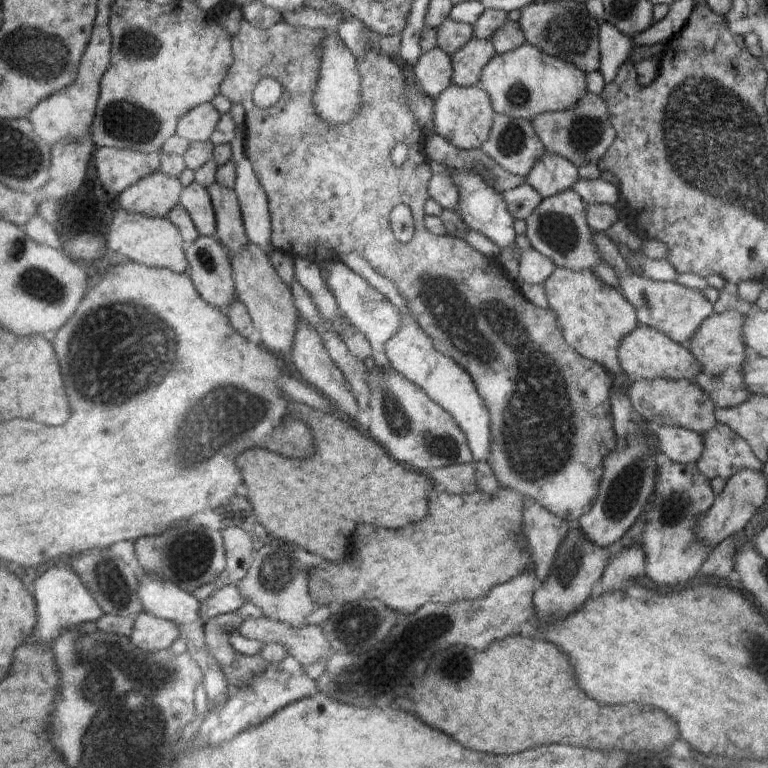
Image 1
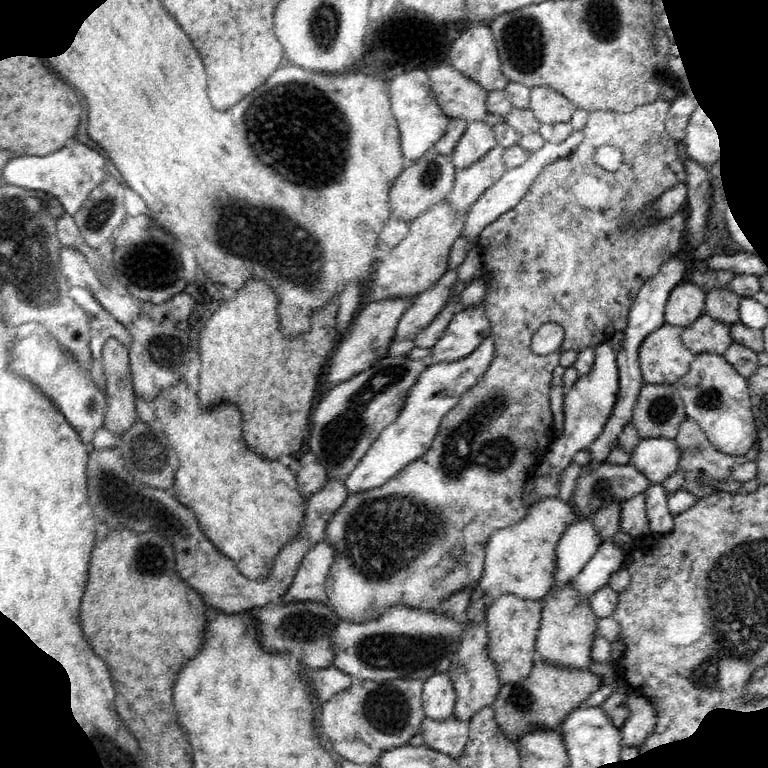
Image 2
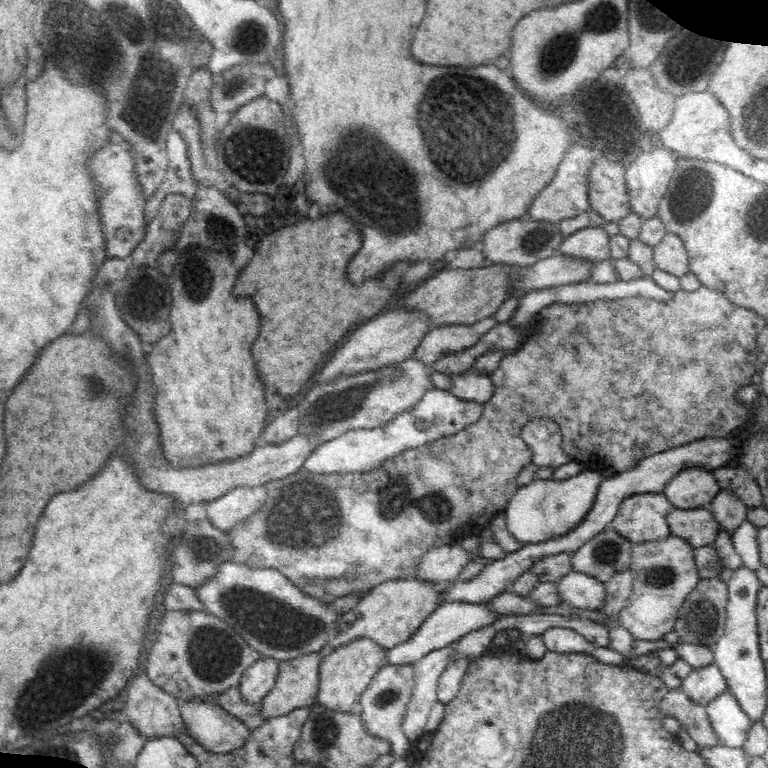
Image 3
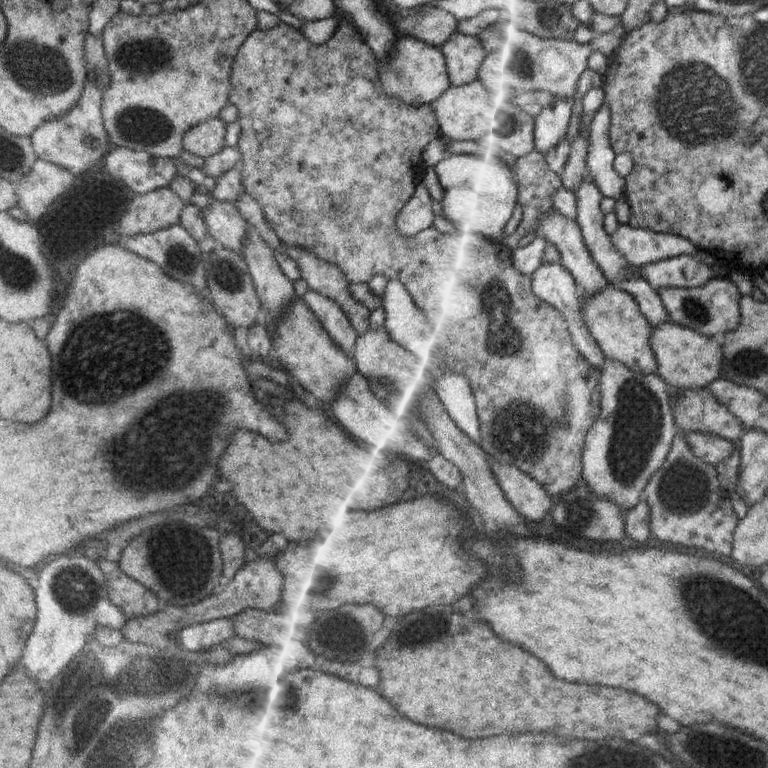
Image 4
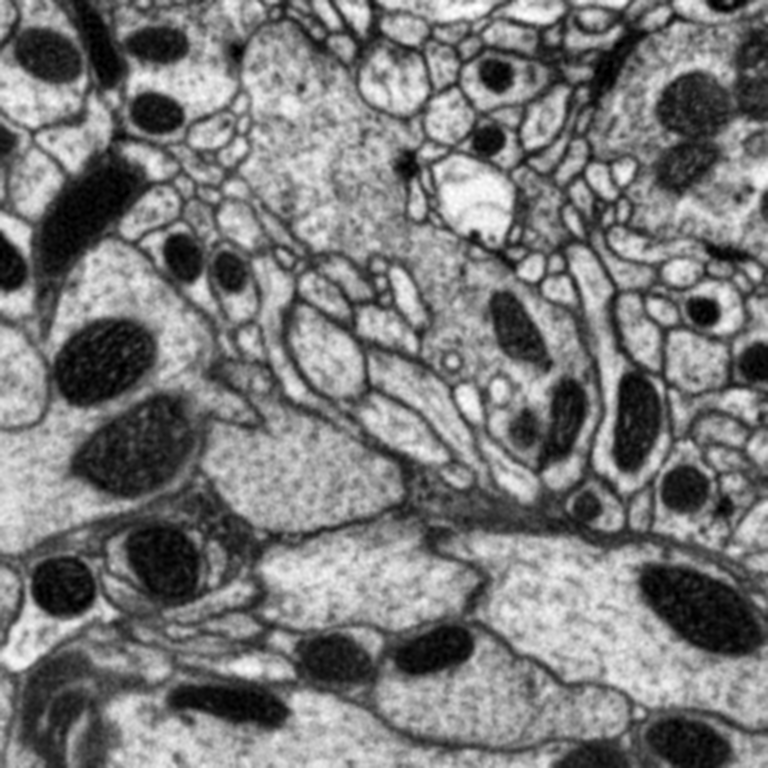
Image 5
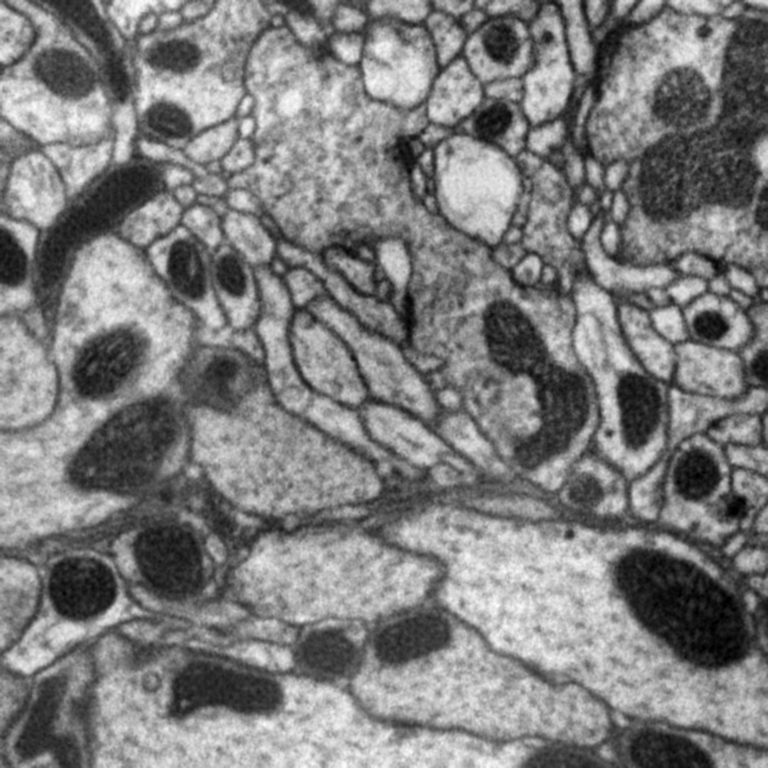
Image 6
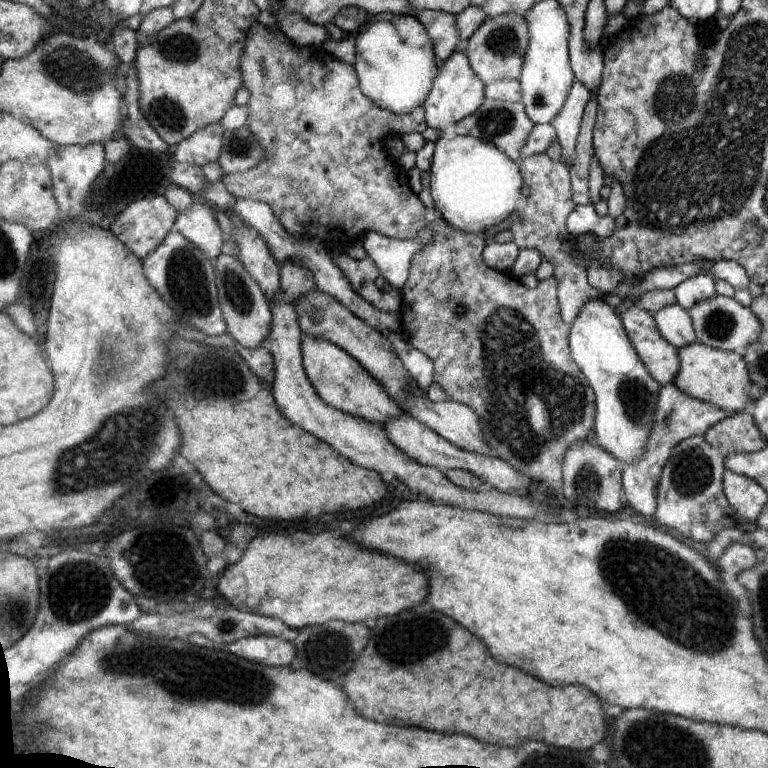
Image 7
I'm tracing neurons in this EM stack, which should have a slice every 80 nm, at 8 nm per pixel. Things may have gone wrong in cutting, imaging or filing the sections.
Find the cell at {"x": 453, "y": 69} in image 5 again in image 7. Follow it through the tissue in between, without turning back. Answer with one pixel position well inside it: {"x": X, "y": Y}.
{"x": 443, "y": 28}

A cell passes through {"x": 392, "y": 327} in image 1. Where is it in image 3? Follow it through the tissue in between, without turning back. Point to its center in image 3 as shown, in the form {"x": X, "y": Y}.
{"x": 475, "y": 387}

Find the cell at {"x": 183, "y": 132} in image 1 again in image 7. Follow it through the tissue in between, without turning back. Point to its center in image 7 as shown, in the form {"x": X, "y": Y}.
{"x": 204, "y": 148}

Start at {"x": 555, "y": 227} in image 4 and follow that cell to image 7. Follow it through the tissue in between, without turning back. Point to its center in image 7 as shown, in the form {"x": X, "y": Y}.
{"x": 626, "y": 393}

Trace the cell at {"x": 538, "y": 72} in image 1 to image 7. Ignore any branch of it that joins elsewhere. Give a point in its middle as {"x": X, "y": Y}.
{"x": 498, "y": 51}

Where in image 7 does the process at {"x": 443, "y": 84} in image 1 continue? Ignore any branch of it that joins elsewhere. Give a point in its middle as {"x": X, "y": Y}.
{"x": 397, "y": 66}

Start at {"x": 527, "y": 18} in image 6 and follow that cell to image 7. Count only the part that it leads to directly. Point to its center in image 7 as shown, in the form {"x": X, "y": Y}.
{"x": 508, "y": 1}

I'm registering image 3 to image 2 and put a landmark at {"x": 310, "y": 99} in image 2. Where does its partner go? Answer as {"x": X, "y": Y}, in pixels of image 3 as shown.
{"x": 499, "y": 110}

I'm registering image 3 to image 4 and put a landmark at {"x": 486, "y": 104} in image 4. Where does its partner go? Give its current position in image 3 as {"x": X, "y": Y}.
{"x": 648, "y": 534}

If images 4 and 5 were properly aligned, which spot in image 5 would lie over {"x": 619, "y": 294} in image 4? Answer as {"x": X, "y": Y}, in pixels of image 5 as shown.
{"x": 622, "y": 295}

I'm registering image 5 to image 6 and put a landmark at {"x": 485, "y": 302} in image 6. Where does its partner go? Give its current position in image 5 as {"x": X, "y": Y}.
{"x": 490, "y": 297}

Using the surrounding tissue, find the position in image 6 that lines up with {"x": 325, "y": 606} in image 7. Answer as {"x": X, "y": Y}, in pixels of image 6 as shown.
{"x": 320, "y": 606}

